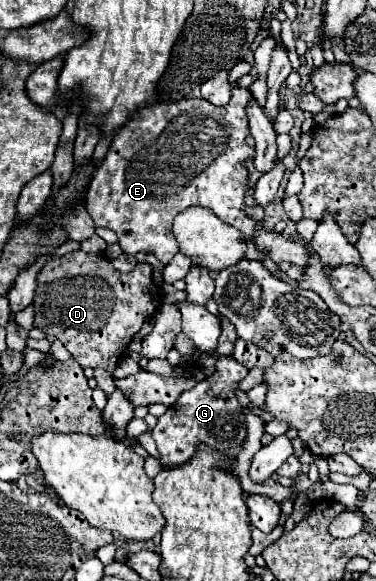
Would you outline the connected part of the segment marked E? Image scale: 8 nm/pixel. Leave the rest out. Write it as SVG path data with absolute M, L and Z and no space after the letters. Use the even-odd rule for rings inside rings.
M235 86L231 90L231 100L227 106L217 108L203 98L183 98L177 102L157 102L139 110L139 114L135 114L131 122L115 134L105 160L93 172L91 182L85 190L85 208L95 226L113 230L125 254L135 256L137 252L147 252L163 264L169 264L179 252L177 242L171 236L171 226L175 214L189 206L203 206L213 210L217 218L235 226L247 238L251 238L255 222L243 214L243 196L249 182L249 172L241 166L245 158L253 156L253 148L245 142L245 136L249 132L245 104L249 100L251 92Z

